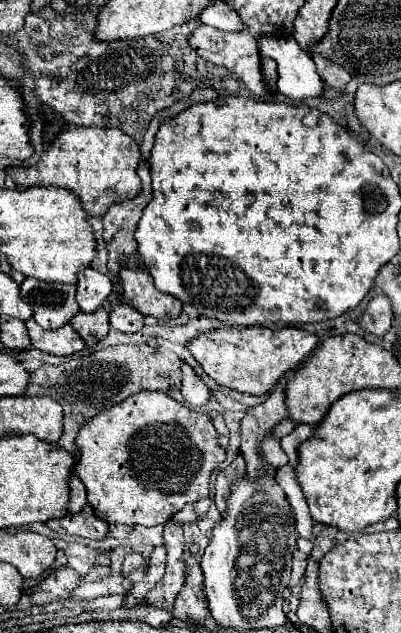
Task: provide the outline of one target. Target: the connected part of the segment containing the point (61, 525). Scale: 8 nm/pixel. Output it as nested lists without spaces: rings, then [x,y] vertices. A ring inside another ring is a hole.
[[[88,504],[80,514],[68,514],[66,518],[50,520],[48,526],[60,534],[70,534],[84,540],[104,540],[108,536],[110,524],[94,514],[94,508]]]

